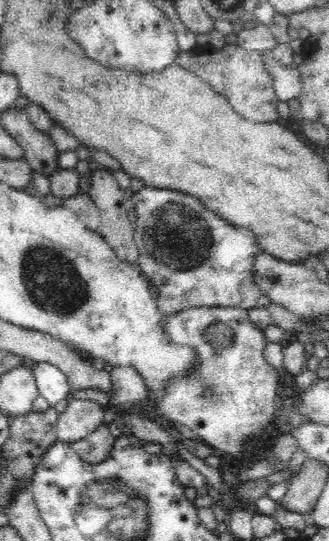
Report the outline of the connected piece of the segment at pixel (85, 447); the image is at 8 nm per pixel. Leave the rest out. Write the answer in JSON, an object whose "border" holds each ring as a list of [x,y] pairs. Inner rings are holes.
{"border":[[[102,423],[86,437],[72,442],[70,446],[84,461],[98,464],[110,455],[115,441],[116,438],[110,432],[108,425]]]}

